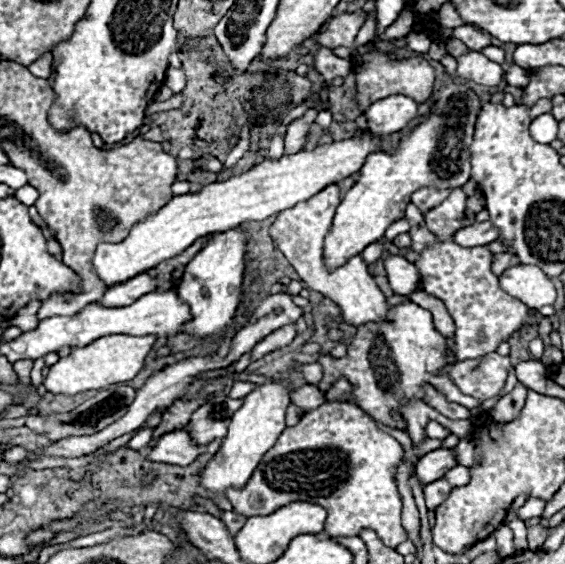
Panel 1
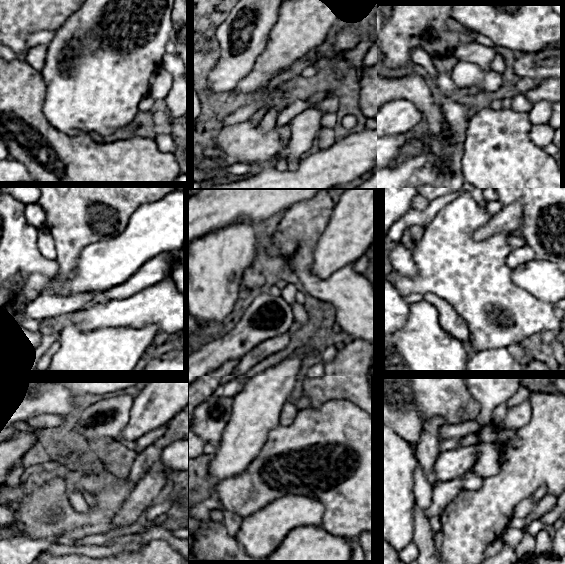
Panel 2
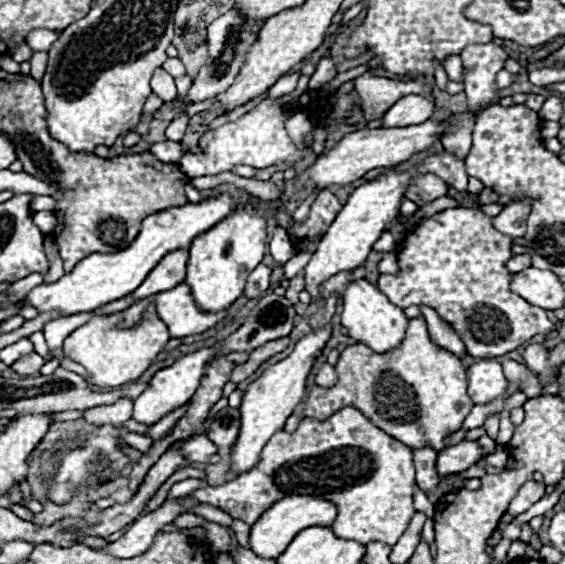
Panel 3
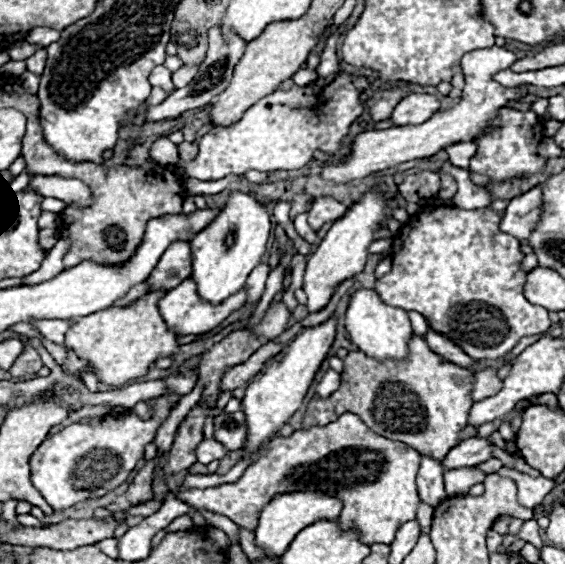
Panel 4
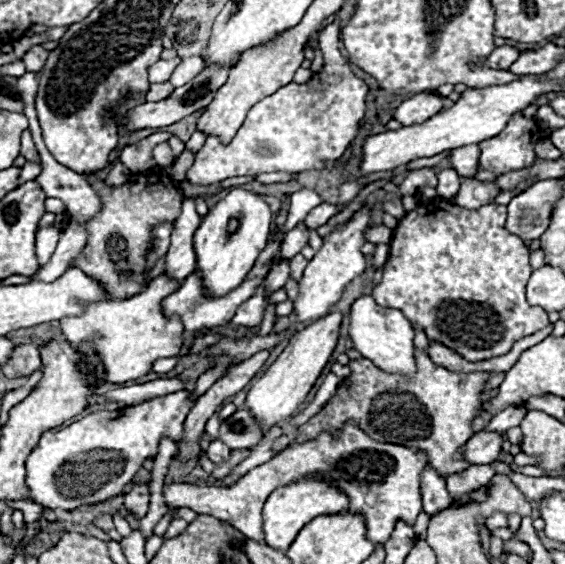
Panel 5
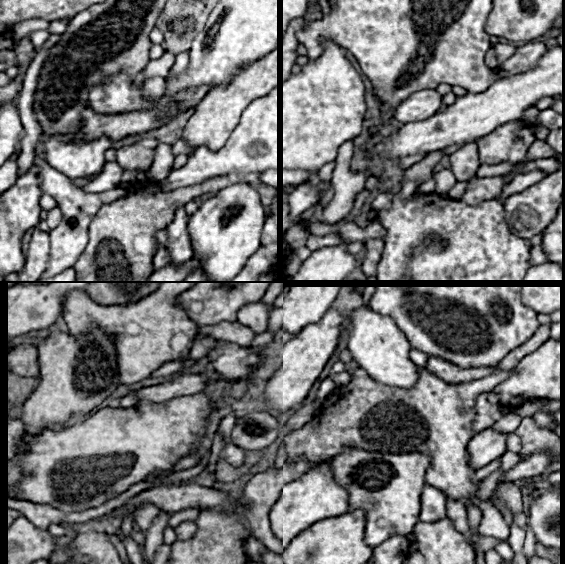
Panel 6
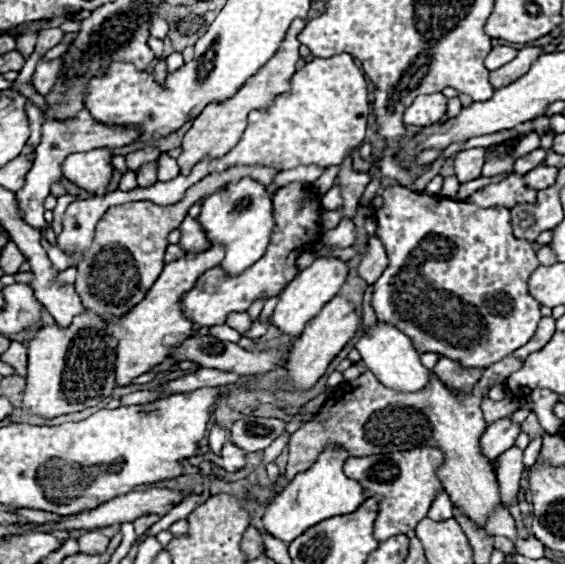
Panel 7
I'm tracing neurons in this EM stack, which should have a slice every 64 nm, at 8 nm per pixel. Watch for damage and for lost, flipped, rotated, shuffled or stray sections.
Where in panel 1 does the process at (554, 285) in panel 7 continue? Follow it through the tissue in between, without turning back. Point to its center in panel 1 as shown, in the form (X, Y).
(530, 284)

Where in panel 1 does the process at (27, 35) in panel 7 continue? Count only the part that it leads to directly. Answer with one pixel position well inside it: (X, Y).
(42, 68)

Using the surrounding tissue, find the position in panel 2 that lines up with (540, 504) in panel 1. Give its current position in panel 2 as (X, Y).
(547, 507)

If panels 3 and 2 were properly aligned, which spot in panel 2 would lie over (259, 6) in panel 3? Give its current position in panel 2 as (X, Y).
(264, 6)

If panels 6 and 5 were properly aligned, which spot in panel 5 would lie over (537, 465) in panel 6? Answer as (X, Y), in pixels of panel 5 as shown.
(542, 460)

